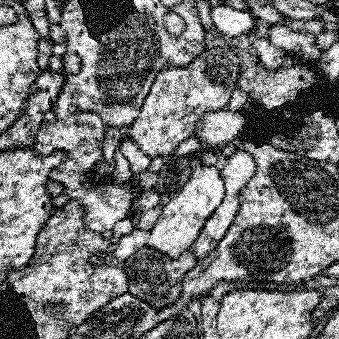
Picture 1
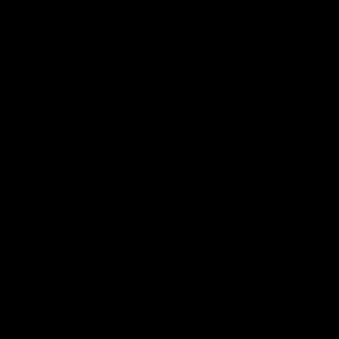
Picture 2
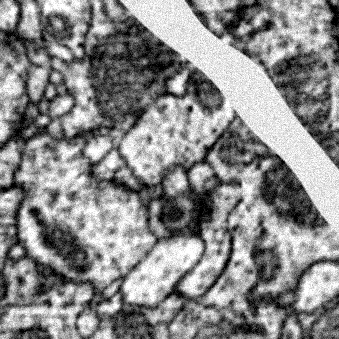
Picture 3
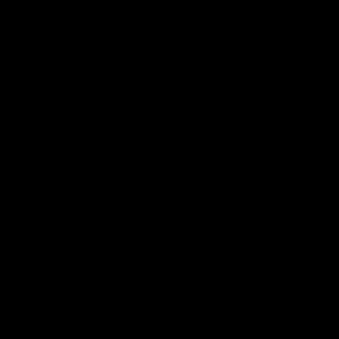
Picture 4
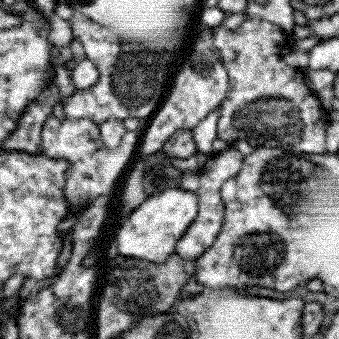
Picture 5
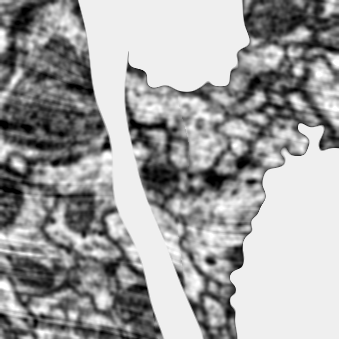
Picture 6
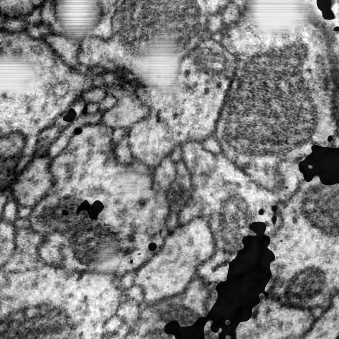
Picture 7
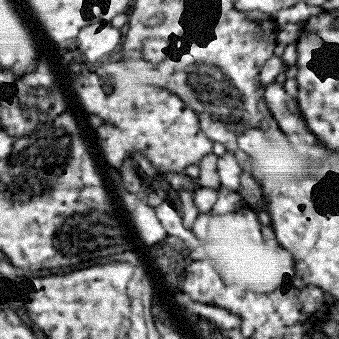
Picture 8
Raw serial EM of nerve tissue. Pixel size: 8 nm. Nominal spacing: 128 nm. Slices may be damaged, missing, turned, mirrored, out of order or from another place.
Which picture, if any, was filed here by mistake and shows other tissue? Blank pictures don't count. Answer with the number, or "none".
none

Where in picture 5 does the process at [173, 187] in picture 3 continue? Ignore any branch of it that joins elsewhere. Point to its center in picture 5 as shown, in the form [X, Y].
[180, 145]

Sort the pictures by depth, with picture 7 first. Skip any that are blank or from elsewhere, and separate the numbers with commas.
7, 6, 3, 5, 1, 8

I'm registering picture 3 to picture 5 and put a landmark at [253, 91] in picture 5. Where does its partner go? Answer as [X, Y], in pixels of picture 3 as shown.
[287, 64]

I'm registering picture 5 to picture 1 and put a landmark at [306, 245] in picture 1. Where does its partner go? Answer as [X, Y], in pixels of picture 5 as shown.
[297, 249]

